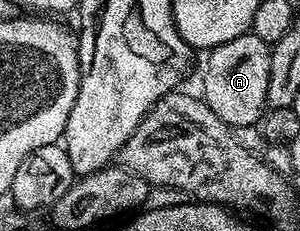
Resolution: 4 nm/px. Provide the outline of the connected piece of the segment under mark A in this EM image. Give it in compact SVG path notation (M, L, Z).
M246 32L206 55L201 97L225 125L232 128L253 126L263 118L268 109L266 89L269 87L271 49L268 42Z

